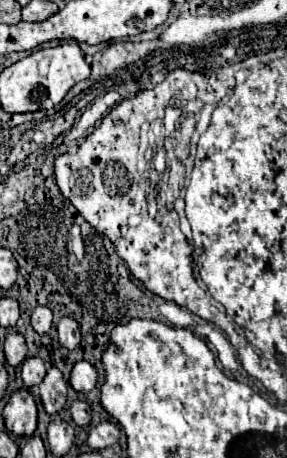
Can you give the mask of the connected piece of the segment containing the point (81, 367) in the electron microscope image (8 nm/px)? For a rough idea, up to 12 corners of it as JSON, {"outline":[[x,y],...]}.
{"outline":[[78,360],[70,374],[76,392],[90,392],[98,382],[96,366]]}

